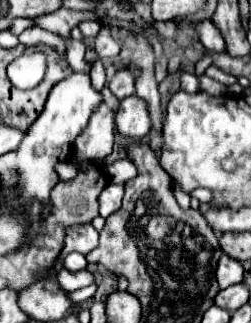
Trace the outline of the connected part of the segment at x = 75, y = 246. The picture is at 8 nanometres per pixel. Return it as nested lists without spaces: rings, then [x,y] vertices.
[[[85,223],[85,225],[73,225],[73,229],[69,229],[67,237],[65,237],[65,249],[61,251],[59,259],[57,259],[57,265],[55,265],[55,271],[59,271],[63,267],[63,257],[69,253],[69,251],[79,251],[79,253],[89,253],[91,249],[97,247],[97,239],[99,239],[99,233],[95,231],[95,227],[91,223]]]

